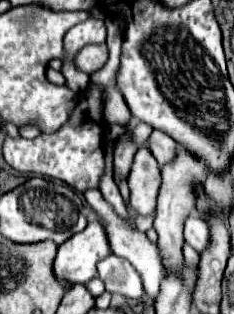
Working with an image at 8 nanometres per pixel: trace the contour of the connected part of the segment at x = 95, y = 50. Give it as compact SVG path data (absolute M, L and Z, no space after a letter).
M92 44L92 46L86 46L84 50L78 52L76 66L82 72L92 74L98 68L102 68L106 64L106 60L108 60L108 48L106 48L106 44Z

